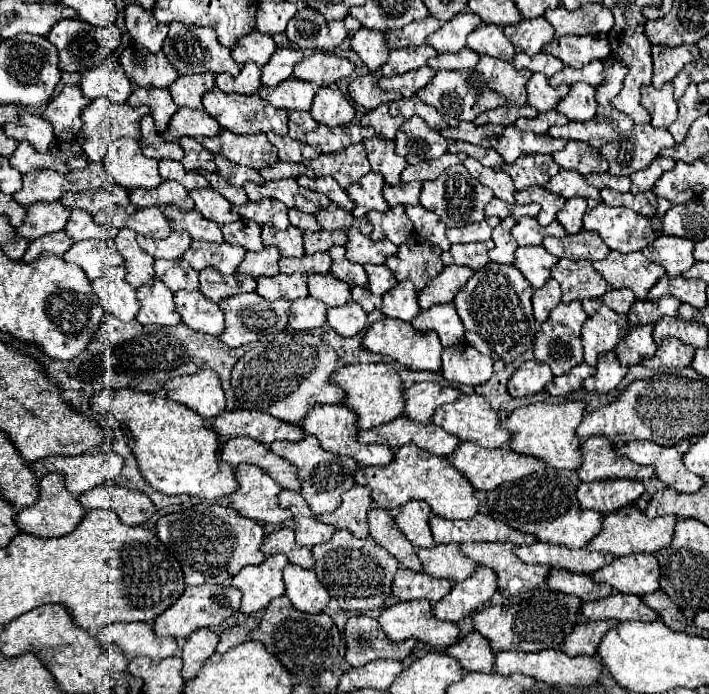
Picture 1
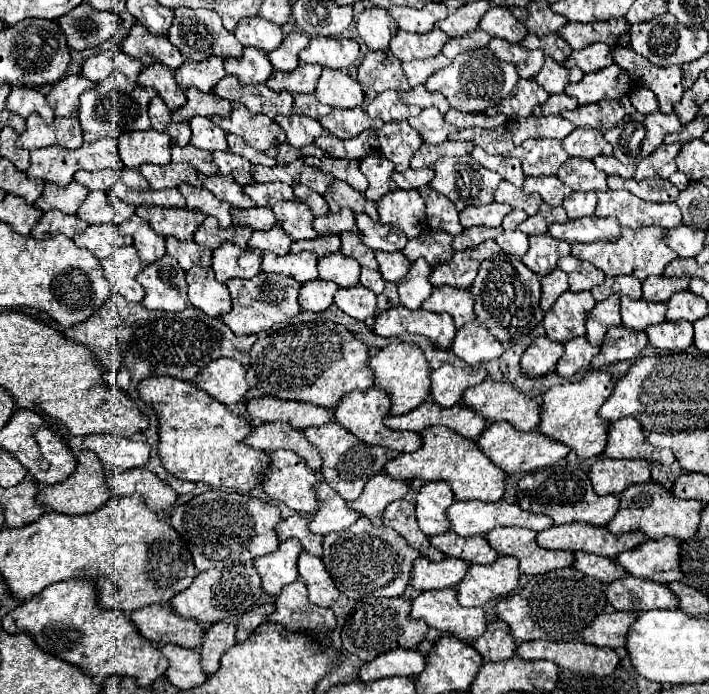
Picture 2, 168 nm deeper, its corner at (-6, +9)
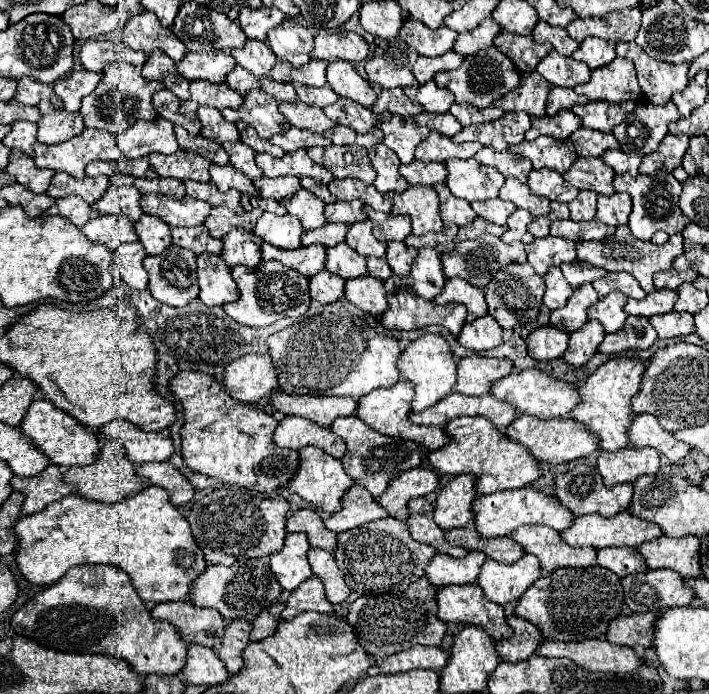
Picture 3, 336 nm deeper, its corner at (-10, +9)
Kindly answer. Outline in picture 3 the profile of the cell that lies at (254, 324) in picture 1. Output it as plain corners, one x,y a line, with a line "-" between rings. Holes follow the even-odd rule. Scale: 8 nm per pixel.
276,260
260,262
258,268
232,268
234,282
238,284
240,298
236,302
224,304
224,312
234,318
240,324
254,326
254,328
266,328
274,324
280,318
288,316
302,316
310,308
310,292
308,292
308,278
300,272
294,272
292,268
286,268
284,264
278,264

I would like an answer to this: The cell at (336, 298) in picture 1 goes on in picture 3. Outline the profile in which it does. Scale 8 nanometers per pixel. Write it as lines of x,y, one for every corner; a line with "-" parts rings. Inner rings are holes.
346,242
328,248
326,270
338,274
344,280
350,280
350,278
358,278
358,276
368,274
368,270
366,270
366,258
360,256

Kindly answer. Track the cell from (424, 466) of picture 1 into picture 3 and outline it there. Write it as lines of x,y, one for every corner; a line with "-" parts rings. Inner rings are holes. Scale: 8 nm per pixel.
484,416
456,418
446,426
446,430
450,432
452,442
430,452
428,460
440,474
472,474
476,478
478,494
494,494
500,490
524,488
544,474
542,464
524,444
510,440
510,436
506,436
502,428
498,428
492,420

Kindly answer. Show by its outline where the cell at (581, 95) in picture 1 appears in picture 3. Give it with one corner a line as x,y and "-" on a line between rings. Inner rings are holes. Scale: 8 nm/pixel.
616,58
610,64
592,70
592,78
586,84
574,88
578,94
588,100
608,100
608,102
624,102
624,100
640,100
642,90
636,80
634,64
626,58

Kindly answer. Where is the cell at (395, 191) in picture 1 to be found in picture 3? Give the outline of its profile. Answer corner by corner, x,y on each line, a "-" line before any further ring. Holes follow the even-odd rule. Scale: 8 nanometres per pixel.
414,160
412,164
400,166
400,174
408,180
408,184
438,184
446,182
446,166
438,162
420,162

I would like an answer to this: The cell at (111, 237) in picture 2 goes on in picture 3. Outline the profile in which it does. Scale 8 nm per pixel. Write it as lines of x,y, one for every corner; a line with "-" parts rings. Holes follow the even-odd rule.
104,214
98,216
82,226
82,232
88,236
88,240
106,244
112,252
124,244
124,242
136,242
136,230
134,222
128,216
122,214

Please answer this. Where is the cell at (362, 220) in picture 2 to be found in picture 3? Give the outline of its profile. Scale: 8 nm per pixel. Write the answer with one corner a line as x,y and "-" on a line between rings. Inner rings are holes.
364,206
364,212
374,222
372,232
380,242
404,240
412,232
408,216
394,216
390,212
378,212
378,210
372,210
370,206

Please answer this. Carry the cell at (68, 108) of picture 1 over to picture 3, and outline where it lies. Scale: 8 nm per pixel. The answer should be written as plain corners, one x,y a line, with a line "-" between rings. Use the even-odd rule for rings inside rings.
82,68
82,70
70,72
68,76
60,78
54,84
54,92
58,98
62,98
64,110
78,112
82,98
88,96
90,92
94,92
94,88
100,84
100,80
102,80
100,72
90,72
90,70

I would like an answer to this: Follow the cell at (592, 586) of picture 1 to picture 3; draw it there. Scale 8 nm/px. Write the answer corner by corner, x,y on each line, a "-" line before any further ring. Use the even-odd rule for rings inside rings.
612,546
612,548
598,550
598,566
612,570
620,578
648,570
642,554
638,550
626,548
626,546
622,546
622,548

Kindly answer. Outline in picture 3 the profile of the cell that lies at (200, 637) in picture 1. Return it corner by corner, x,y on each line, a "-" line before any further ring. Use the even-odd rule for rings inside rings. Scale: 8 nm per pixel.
234,620
226,626
226,636
218,650
218,656
222,658
222,662
226,664
232,676
240,672
240,668
244,666
242,652
250,642
250,632
252,632
252,626
246,620

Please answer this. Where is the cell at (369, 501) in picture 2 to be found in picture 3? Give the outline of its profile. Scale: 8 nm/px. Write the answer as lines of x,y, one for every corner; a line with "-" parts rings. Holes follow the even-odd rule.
412,468
406,470
390,484
390,490
386,490
378,502
388,510
392,518
406,520
408,514
408,500
426,496
434,492
440,486
440,476
434,470
428,468

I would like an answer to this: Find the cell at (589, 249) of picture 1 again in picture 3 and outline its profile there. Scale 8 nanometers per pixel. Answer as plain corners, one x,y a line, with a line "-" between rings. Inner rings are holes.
562,220
562,222
554,222
550,226
550,236
568,238
574,242
584,242
584,240
602,240
602,238
614,234
614,230
616,228
606,226
600,220
590,220
590,222

